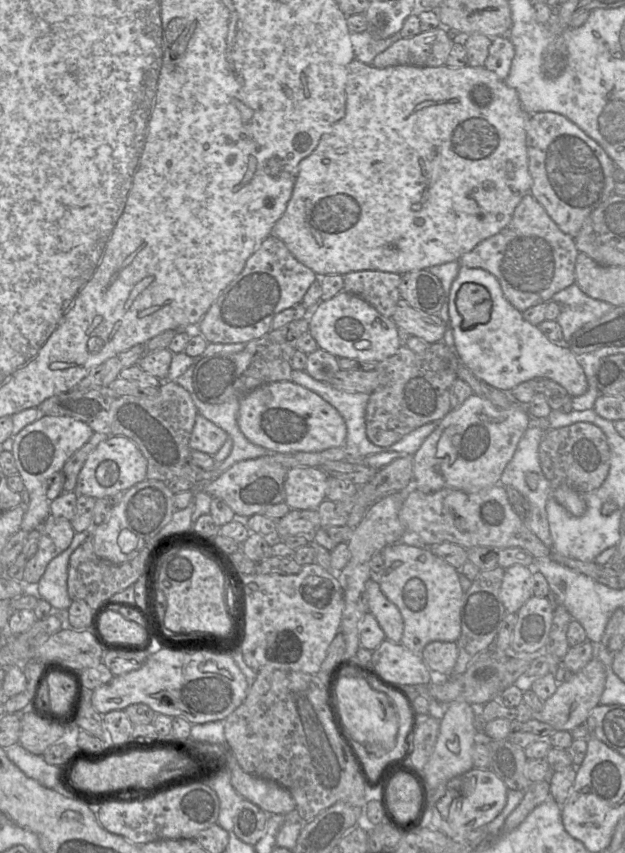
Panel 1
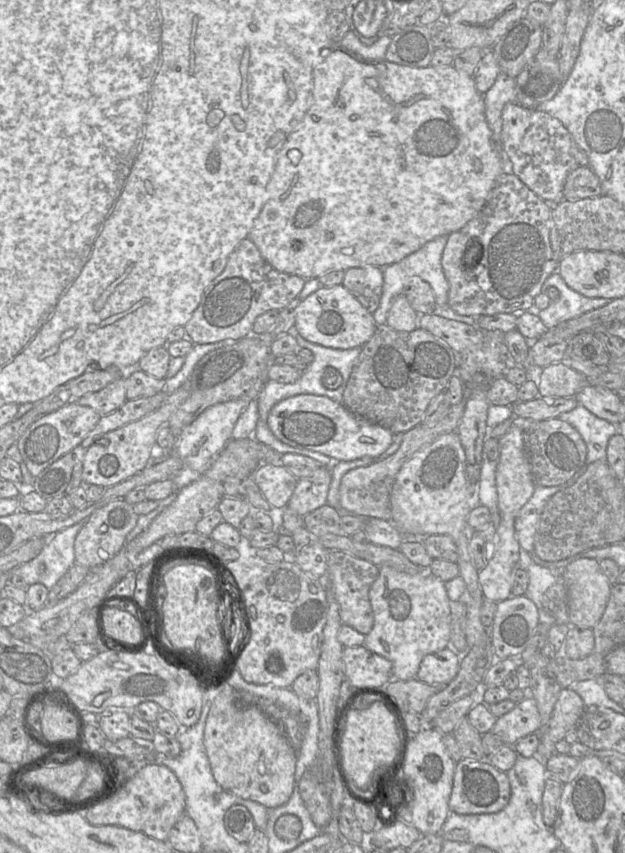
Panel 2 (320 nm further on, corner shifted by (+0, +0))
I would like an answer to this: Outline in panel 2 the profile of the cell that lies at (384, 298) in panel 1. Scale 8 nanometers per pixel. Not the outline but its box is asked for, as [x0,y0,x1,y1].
[342,266,383,314]

